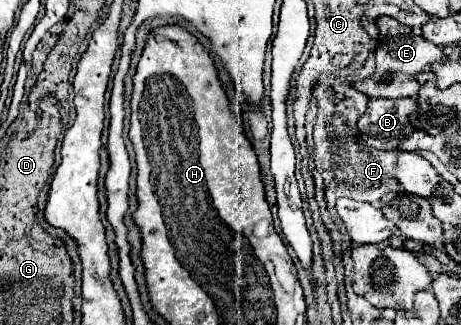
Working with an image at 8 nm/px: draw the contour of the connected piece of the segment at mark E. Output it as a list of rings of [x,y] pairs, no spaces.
[[[381,16],[379,22],[379,44],[377,44],[377,70],[373,78],[355,82],[353,86],[369,98],[417,98],[421,84],[417,82],[419,72],[427,72],[435,60],[443,60],[443,48],[423,40],[419,32],[399,24],[395,18]]]

